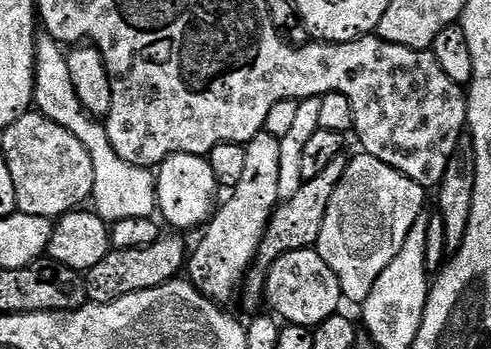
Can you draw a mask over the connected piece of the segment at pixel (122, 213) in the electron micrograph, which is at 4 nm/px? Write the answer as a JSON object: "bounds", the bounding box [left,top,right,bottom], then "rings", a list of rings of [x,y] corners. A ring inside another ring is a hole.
{"bounds":[34,37,158,225],"rings":[[[42,37],[37,40],[34,49],[34,102],[37,114],[56,121],[56,125],[64,125],[84,149],[88,149],[88,157],[92,157],[92,173],[94,174],[94,194],[92,196],[93,210],[98,212],[101,219],[113,225],[124,221],[128,217],[140,217],[141,219],[151,218],[158,206],[157,185],[155,183],[155,172],[148,167],[137,167],[124,157],[116,149],[112,149],[112,141],[108,141],[108,133],[105,126],[95,116],[89,115],[80,105],[80,97],[76,97],[76,89],[72,89],[72,77],[68,74],[68,61],[66,51],[55,39]]]}

